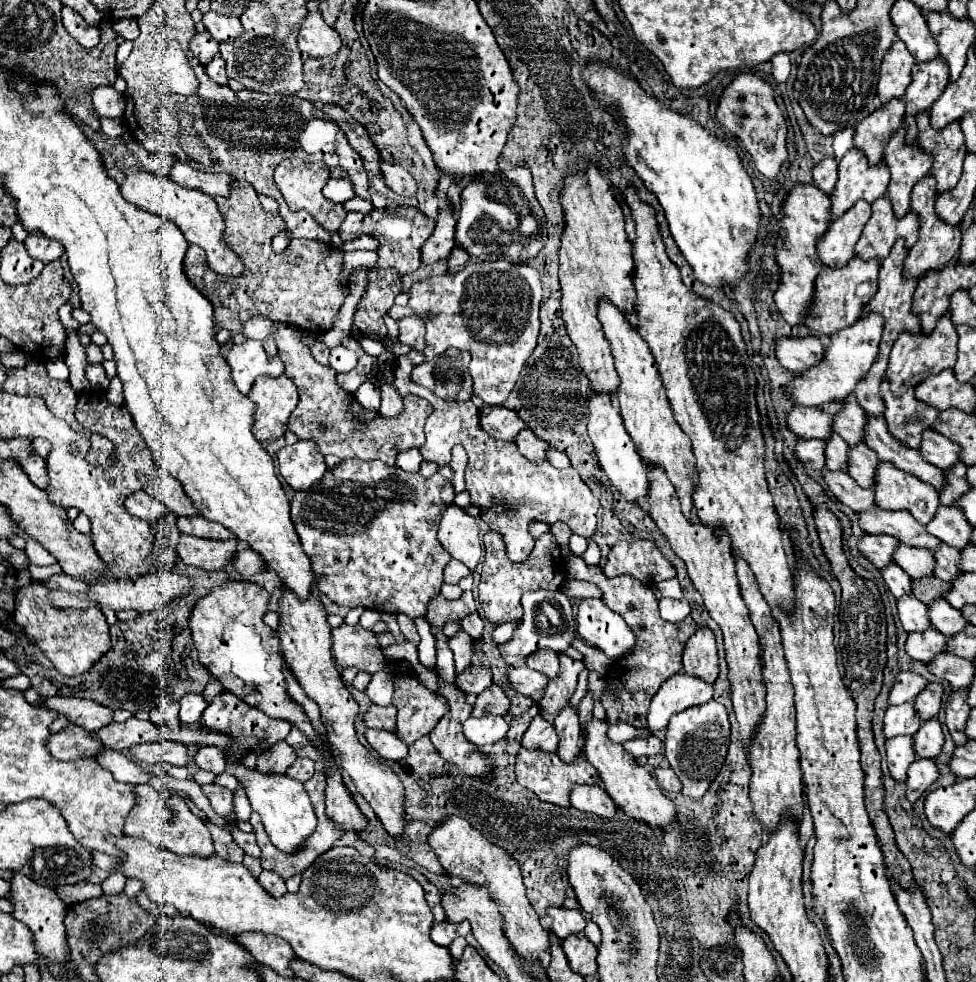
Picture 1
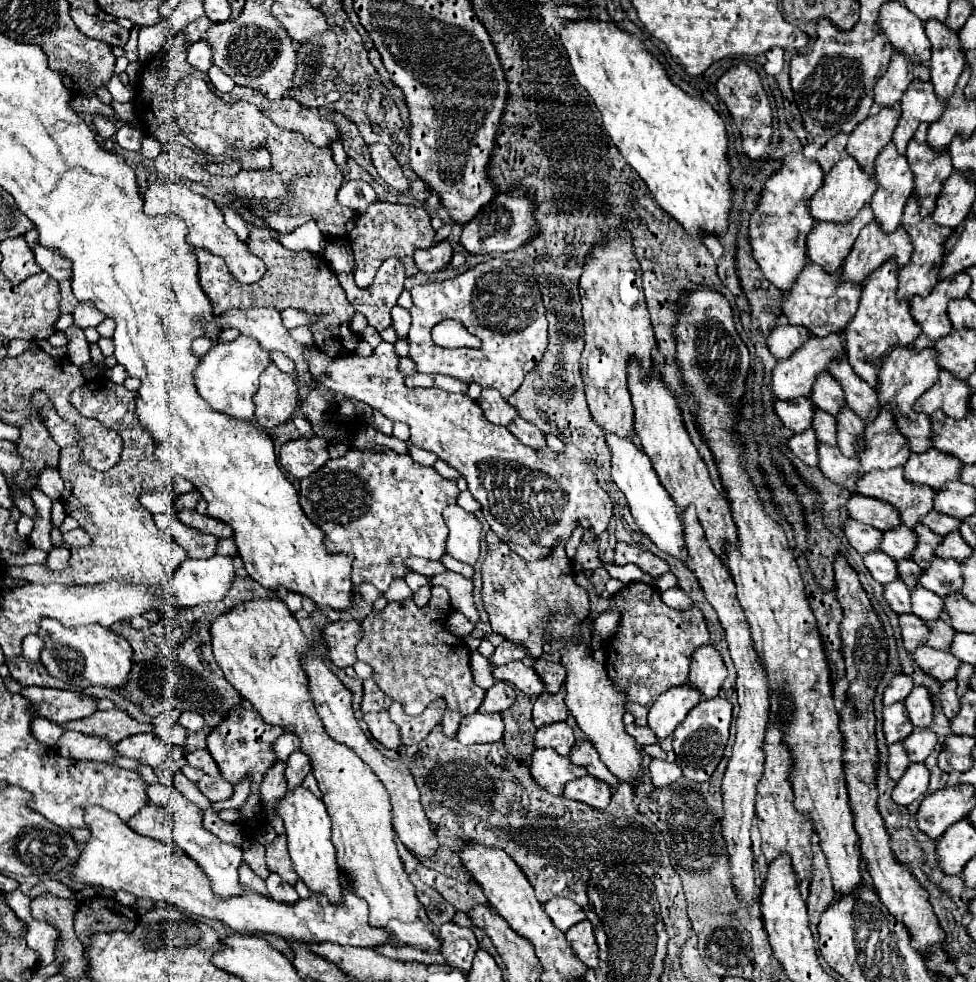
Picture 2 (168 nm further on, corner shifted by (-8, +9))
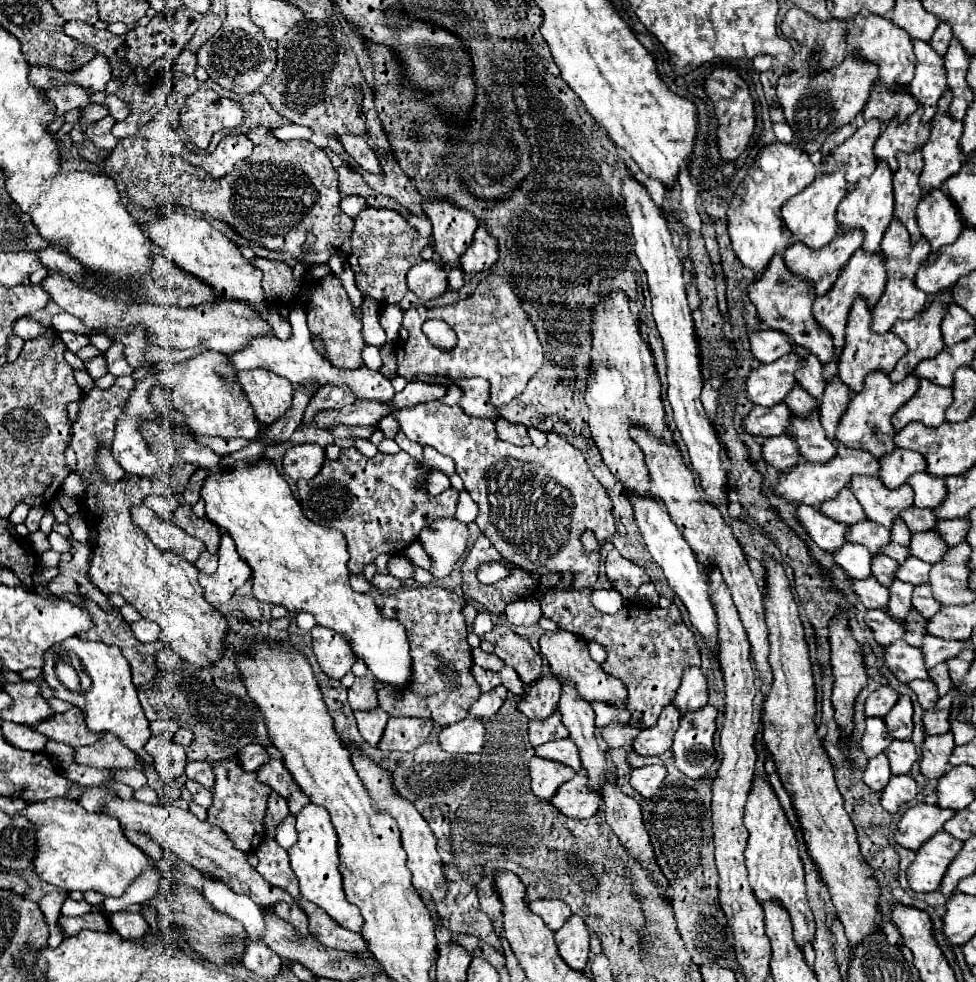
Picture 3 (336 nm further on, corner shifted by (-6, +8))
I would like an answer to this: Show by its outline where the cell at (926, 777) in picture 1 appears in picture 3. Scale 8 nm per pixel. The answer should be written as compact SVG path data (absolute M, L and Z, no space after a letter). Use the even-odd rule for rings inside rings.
M910 773L892 777L882 791L882 807L890 813L896 813L900 805L912 801L918 795L918 785Z

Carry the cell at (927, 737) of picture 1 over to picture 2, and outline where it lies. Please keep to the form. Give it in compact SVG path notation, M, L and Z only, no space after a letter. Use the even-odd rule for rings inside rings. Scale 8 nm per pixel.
M914 728L912 734L902 744L904 750L908 752L910 762L924 762L936 744L936 734L928 728Z

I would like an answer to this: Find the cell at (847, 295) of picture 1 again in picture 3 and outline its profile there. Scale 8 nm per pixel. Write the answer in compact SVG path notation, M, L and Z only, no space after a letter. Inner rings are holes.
M780 255L772 257L768 269L762 275L758 275L756 281L748 287L748 295L750 295L750 301L756 305L760 319L770 329L788 333L788 337L796 345L814 353L822 365L836 359L836 347L832 343L832 335L828 335L826 329L820 329L820 325L816 325L816 319L812 317L812 305L816 299L816 293L812 291L812 283L804 281L804 277L788 271L788 267L784 265L784 259Z

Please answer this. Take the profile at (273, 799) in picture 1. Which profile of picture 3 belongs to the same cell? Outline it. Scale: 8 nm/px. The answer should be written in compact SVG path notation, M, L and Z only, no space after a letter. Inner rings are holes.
M314 803L304 805L302 811L296 815L296 833L298 833L298 841L288 849L288 855L290 855L292 871L300 881L302 897L322 907L342 927L360 933L362 915L356 909L356 905L352 905L346 899L342 891L342 875L338 871L338 837L332 819L328 817L328 811L320 809L320 805Z

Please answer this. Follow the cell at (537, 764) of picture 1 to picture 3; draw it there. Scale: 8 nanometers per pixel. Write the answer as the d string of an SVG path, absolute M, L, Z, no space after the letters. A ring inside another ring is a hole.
M536 755L532 757L528 767L530 767L532 791L540 799L554 797L556 789L576 775L576 771L568 769L568 765L560 765L558 761L548 761L548 759L542 759Z

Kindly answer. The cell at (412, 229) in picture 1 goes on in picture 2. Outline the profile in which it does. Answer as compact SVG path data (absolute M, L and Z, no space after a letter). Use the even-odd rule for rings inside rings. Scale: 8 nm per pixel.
M374 202L368 206L366 214L356 218L356 226L350 232L348 242L352 246L356 260L354 280L360 288L368 288L376 276L376 266L380 266L380 262L384 262L386 258L398 258L406 268L406 276L414 276L418 268L412 260L412 254L418 248L430 248L434 244L434 230L430 226L430 216L422 208L390 202Z

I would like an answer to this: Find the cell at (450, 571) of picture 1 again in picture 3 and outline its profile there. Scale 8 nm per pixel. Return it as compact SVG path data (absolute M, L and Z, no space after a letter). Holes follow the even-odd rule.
M394 555L388 561L388 571L390 571L390 575L394 575L398 579L412 579L414 577L414 567L404 555L400 555L400 557Z

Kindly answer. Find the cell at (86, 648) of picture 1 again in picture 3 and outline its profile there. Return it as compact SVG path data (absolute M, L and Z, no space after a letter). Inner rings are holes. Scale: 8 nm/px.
M68 637L62 643L52 645L46 653L44 653L44 667L42 667L42 679L54 687L56 697L74 703L78 709L82 709L86 713L86 725L90 731L100 733L114 733L118 735L124 745L128 745L142 761L144 767L152 765L152 757L148 753L144 753L144 743L150 739L152 731L148 727L148 719L144 715L144 709L138 701L138 691L132 683L132 675L130 675L130 665L124 659L122 651L118 647L108 647L106 643L100 641L88 641L88 639L80 639L80 637ZM60 661L70 663L80 677L86 675L90 679L90 683L80 689L80 691L70 691L66 689L60 679L56 677L56 665Z

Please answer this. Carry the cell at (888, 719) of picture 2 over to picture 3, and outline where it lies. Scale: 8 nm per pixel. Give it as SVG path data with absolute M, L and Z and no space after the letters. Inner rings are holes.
M868 717L866 719L866 731L862 735L862 751L872 759L878 753L886 751L892 743L892 737L888 737L888 729L884 729L884 719L880 717Z

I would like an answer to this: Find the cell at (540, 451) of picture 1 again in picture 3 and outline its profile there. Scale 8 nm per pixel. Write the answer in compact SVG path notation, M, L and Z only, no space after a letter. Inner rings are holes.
M500 417L496 421L496 431L498 431L498 437L502 441L508 441L512 445L524 447L524 445L530 445L532 443L532 439L528 435L528 429L522 423L510 423L510 421L506 421L506 419Z

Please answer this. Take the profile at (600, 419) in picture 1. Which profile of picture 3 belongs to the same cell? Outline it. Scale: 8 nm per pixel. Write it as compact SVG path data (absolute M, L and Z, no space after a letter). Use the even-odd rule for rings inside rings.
M630 493L630 503L634 507L634 521L640 529L642 539L646 541L646 547L652 555L652 559L662 567L664 577L668 579L670 587L674 589L674 593L684 601L688 613L690 613L690 621L692 625L702 633L702 637L706 639L710 651L716 653L716 613L708 595L708 583L706 577L702 573L700 563L696 561L696 555L692 553L690 545L684 541L680 529L676 529L676 523L668 517L668 509L666 505L654 497L654 495L640 495L640 493Z

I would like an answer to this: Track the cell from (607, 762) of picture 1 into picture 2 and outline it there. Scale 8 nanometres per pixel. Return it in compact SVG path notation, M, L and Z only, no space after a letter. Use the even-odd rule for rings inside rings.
M574 642L564 644L560 648L560 664L566 668L566 706L576 718L578 726L584 730L584 734L592 740L594 748L598 750L602 762L610 768L612 774L620 778L620 782L638 784L638 772L642 768L642 754L638 752L634 740L626 736L622 716L626 712L626 694L618 692L612 684L612 680L606 674L606 668L602 662L596 662L592 658L592 644Z

